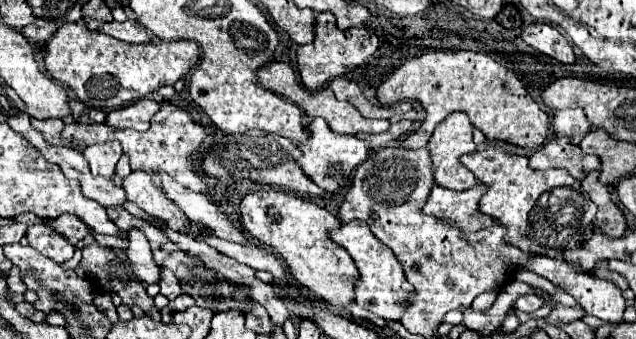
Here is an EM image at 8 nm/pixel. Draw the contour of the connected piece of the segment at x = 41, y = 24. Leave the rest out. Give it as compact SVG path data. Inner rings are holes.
M39 18L33 24L21 28L21 32L25 34L25 38L35 40L35 42L47 42L55 34L55 30L57 30L57 22L45 20L45 18Z

